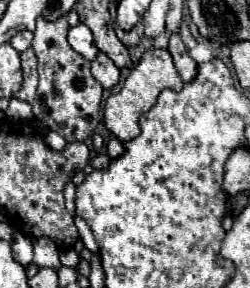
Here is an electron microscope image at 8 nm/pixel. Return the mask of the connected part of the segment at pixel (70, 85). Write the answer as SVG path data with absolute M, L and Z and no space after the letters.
M60 16L54 22L48 22L44 18L36 20L32 50L38 58L40 84L32 110L36 118L44 120L50 130L58 132L68 142L82 142L94 132L94 128L100 122L102 86L90 74L90 62L68 46L66 40L68 28L70 26L64 16Z

